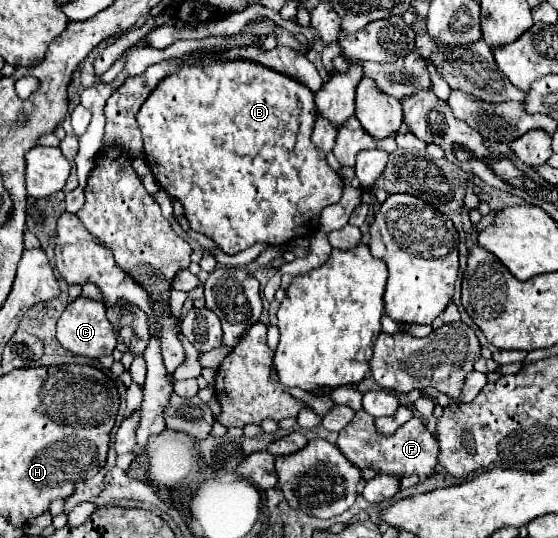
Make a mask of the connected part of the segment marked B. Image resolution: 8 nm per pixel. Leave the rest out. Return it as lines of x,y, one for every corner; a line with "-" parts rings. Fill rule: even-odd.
216,53
194,59
164,77
136,117
144,139
144,157
158,185
184,205
190,227
214,239
228,255
240,253
254,243
286,245
294,237
312,237
318,231
320,211
336,203
344,187
342,179
326,163
326,157
316,153
310,141
316,123
314,93
304,83
256,61
224,61

